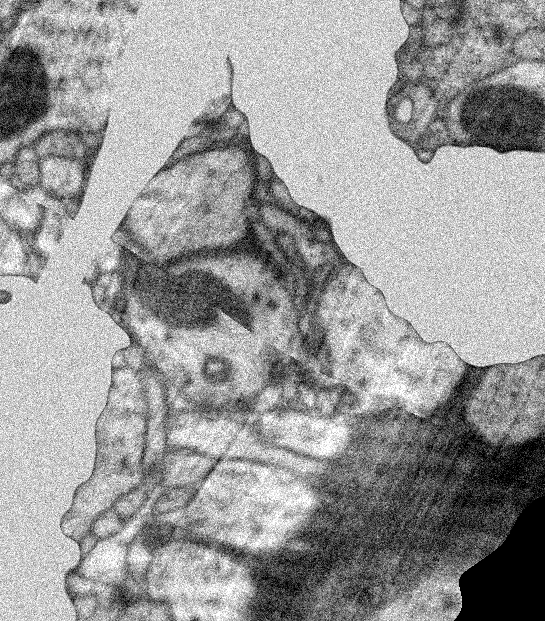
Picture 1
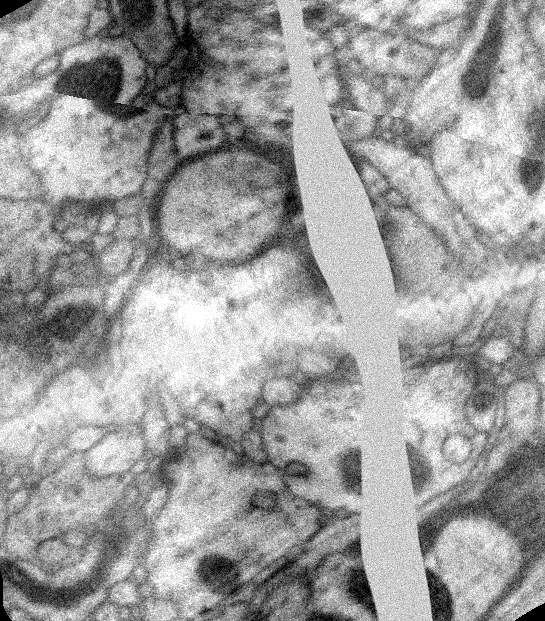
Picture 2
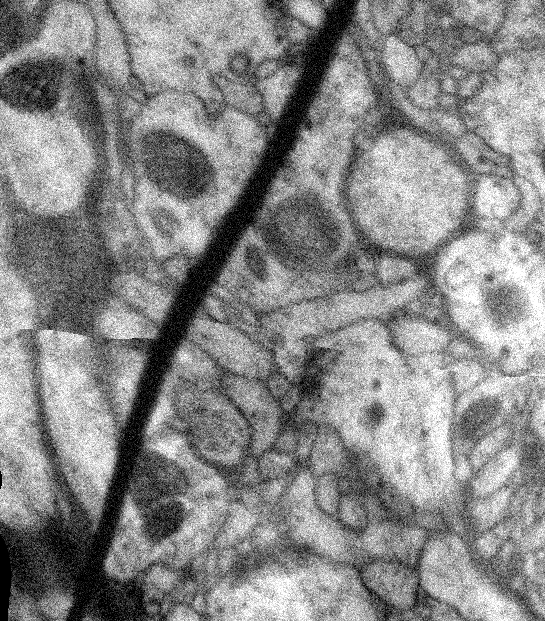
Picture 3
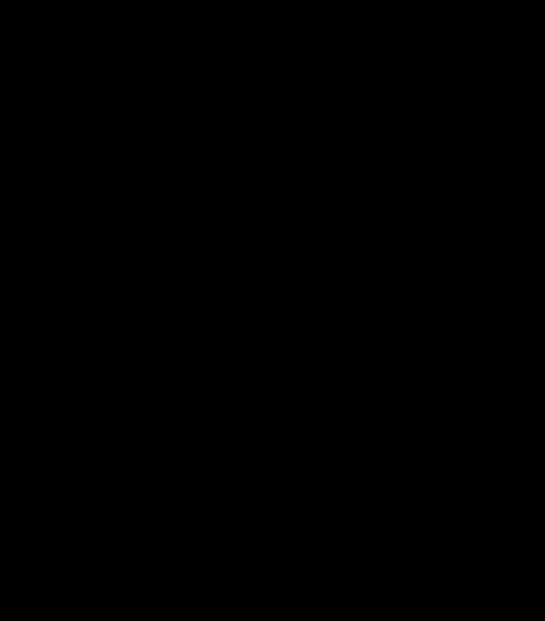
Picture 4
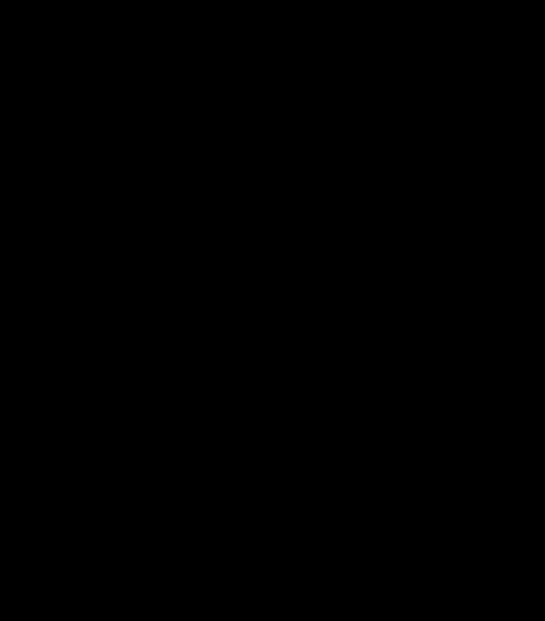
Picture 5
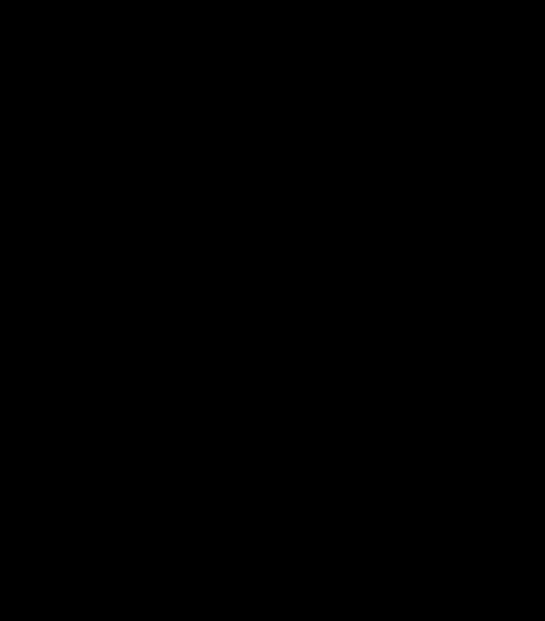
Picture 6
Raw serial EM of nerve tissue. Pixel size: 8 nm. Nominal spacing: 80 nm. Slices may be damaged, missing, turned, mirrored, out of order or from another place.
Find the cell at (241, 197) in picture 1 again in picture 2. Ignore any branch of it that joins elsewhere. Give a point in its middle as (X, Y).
(224, 203)

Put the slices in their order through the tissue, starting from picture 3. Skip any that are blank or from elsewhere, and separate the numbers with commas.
3, 2, 1

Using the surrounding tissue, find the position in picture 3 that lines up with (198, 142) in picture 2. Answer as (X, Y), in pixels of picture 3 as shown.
(486, 196)

